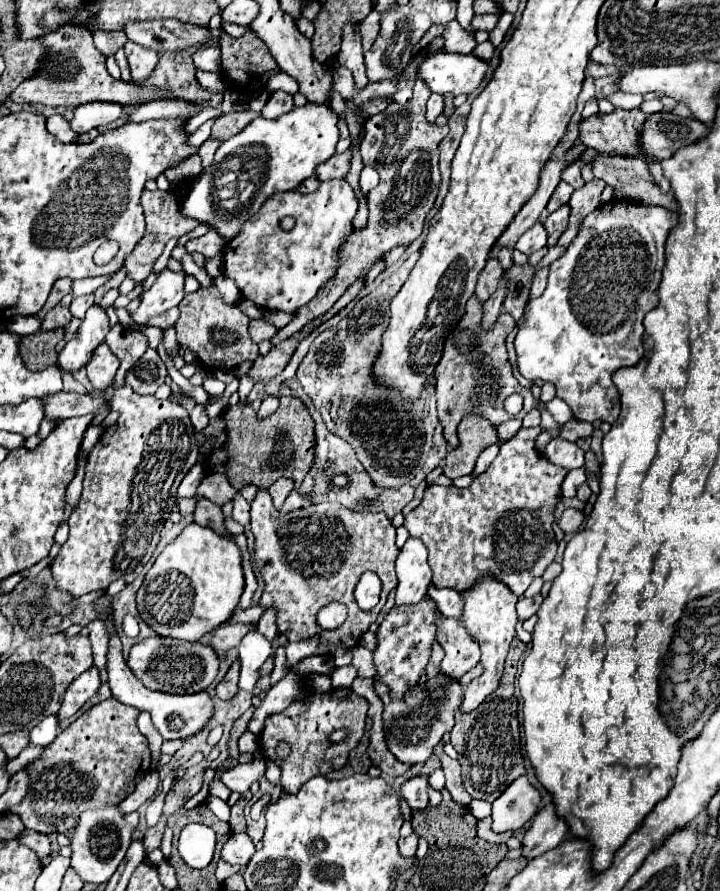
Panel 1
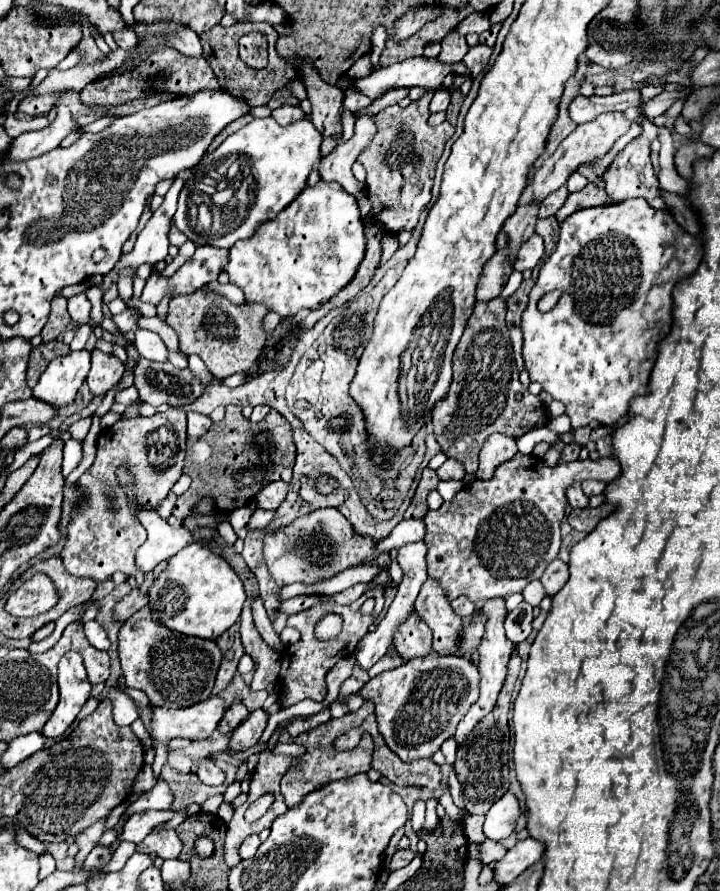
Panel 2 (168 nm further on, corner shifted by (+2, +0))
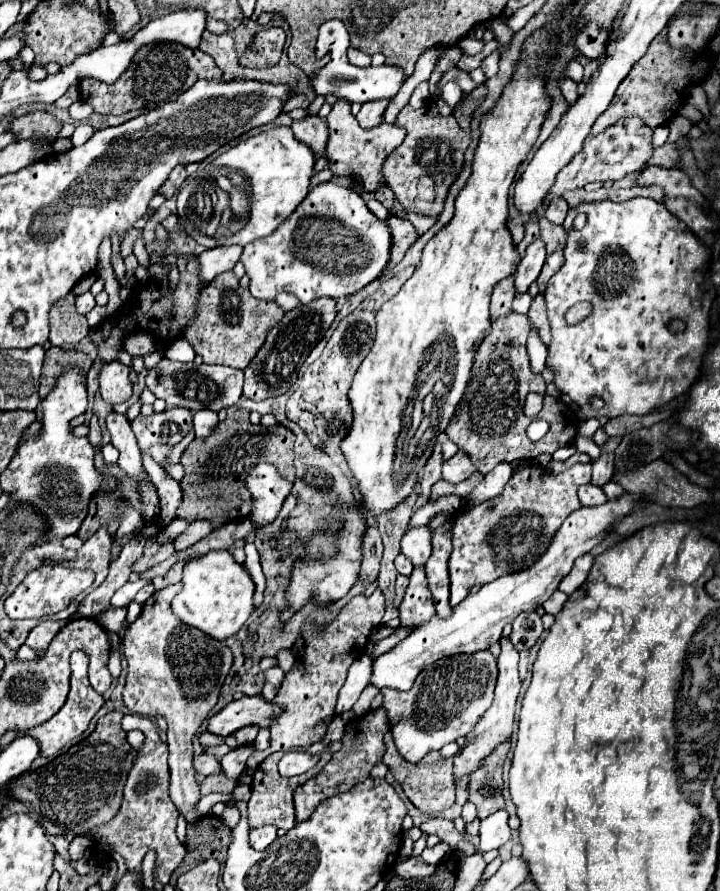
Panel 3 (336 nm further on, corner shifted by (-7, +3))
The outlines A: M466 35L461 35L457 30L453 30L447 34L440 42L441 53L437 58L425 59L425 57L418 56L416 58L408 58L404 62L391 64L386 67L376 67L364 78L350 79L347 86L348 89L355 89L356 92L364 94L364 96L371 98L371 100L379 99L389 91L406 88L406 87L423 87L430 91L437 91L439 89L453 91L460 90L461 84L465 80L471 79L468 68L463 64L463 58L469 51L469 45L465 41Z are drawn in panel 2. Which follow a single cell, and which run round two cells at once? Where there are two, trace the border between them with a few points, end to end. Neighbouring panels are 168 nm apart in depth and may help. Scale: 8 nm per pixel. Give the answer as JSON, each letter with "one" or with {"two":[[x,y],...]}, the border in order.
{"A":{"two":[[436,59],[446,63],[462,61]]}}

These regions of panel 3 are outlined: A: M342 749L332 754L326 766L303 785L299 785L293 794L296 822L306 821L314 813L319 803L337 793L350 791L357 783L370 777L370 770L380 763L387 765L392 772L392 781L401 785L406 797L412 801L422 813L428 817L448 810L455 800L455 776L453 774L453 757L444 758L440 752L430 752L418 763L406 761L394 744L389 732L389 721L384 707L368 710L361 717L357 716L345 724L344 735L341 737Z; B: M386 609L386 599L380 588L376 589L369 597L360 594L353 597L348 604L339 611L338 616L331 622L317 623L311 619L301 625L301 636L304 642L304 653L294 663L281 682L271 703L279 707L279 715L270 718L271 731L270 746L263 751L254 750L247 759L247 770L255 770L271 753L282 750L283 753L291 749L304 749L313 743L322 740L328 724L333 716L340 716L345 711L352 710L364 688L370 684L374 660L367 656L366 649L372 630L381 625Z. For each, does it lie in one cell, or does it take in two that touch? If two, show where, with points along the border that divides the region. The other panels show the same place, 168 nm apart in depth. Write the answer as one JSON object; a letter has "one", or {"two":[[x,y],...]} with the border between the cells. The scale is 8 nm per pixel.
{"A":{"two":[[388,732],[383,735],[382,739],[384,743],[383,760]]},"B":{"two":[[365,652],[349,665],[345,680],[338,691],[334,707],[335,715]]}}

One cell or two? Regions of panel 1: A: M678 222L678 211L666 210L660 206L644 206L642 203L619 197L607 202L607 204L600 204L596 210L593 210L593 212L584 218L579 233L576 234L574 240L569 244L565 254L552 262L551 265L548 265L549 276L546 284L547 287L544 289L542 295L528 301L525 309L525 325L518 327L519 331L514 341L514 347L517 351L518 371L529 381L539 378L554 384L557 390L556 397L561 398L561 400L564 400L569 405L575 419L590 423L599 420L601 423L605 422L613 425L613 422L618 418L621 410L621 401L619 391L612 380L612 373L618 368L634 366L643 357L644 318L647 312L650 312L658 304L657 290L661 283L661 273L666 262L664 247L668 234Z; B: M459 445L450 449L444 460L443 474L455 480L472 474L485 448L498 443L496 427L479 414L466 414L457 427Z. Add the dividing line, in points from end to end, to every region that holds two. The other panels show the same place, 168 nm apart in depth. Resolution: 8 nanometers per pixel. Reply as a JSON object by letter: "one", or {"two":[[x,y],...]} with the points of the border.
{"A":"one","B":"one"}

